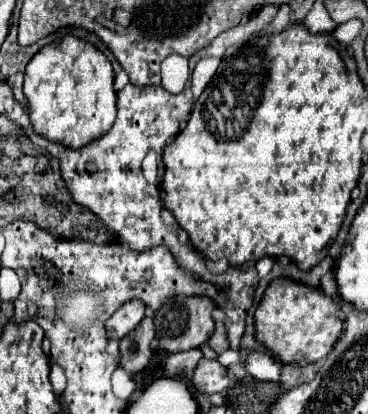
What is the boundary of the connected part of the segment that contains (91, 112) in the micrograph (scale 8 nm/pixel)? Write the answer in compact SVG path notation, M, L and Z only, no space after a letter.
M66 35L42 47L24 71L23 92L32 129L48 141L70 149L80 149L100 139L116 119L116 91L112 83L112 65L94 45Z

